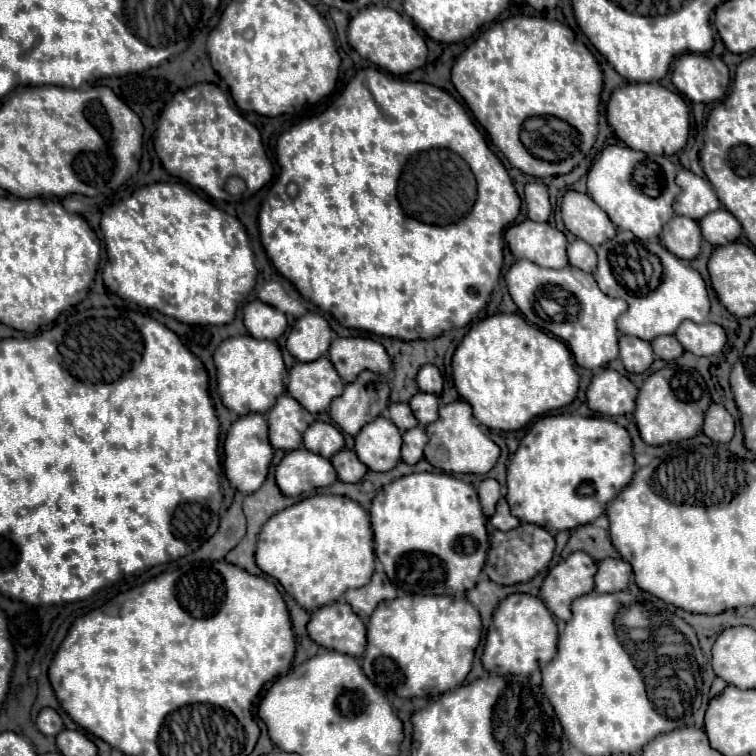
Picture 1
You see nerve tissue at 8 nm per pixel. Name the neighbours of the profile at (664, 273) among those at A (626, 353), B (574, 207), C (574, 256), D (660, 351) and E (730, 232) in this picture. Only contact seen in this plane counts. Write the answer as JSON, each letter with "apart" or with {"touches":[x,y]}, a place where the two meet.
{"A":{"touches":[636,336]},"B":{"touches":[607,240]},"C":{"touches":[596,260]},"D":{"touches":[662,335]},"E":"apart"}

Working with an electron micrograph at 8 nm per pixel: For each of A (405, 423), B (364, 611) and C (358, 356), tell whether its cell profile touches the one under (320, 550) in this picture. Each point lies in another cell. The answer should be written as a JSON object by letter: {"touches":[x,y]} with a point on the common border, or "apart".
{"A":"apart","B":{"touches":[360,586]},"C":"apart"}

